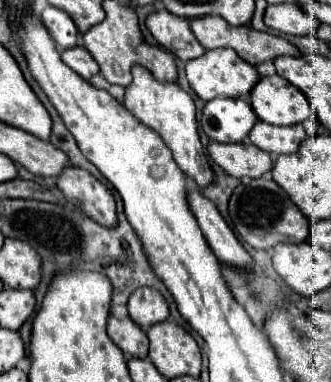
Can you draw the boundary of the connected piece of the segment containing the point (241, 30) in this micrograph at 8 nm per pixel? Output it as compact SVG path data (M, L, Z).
M202 16L202 18L192 18L190 20L190 30L194 32L194 36L198 38L198 42L206 48L206 50L214 50L214 48L232 48L236 50L236 54L246 60L248 64L256 66L262 64L266 60L276 60L278 56L300 56L300 50L290 44L288 40L268 34L268 32L258 32L250 26L230 26L226 24L226 20L222 20L220 16Z

